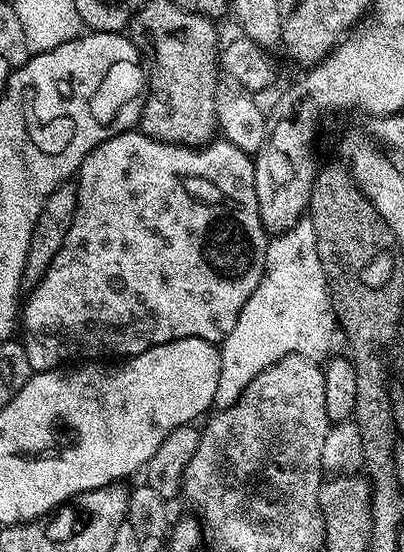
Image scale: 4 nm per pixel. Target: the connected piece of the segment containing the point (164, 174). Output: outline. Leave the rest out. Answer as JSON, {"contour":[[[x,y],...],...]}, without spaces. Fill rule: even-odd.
{"contour":[[[129,131],[106,139],[80,164],[78,180],[75,182],[78,207],[74,211],[74,223],[66,231],[66,243],[58,247],[58,255],[50,263],[46,275],[37,285],[31,286],[29,295],[22,305],[22,344],[26,359],[30,359],[33,373],[61,368],[65,363],[77,359],[127,359],[137,357],[150,347],[170,343],[178,339],[206,339],[213,343],[223,343],[226,335],[234,331],[246,299],[254,295],[254,287],[264,277],[264,264],[268,250],[269,234],[266,232],[258,211],[258,191],[254,191],[255,160],[244,153],[234,143],[223,139],[213,139],[206,145],[171,145],[165,141],[155,141],[139,131]]]}

